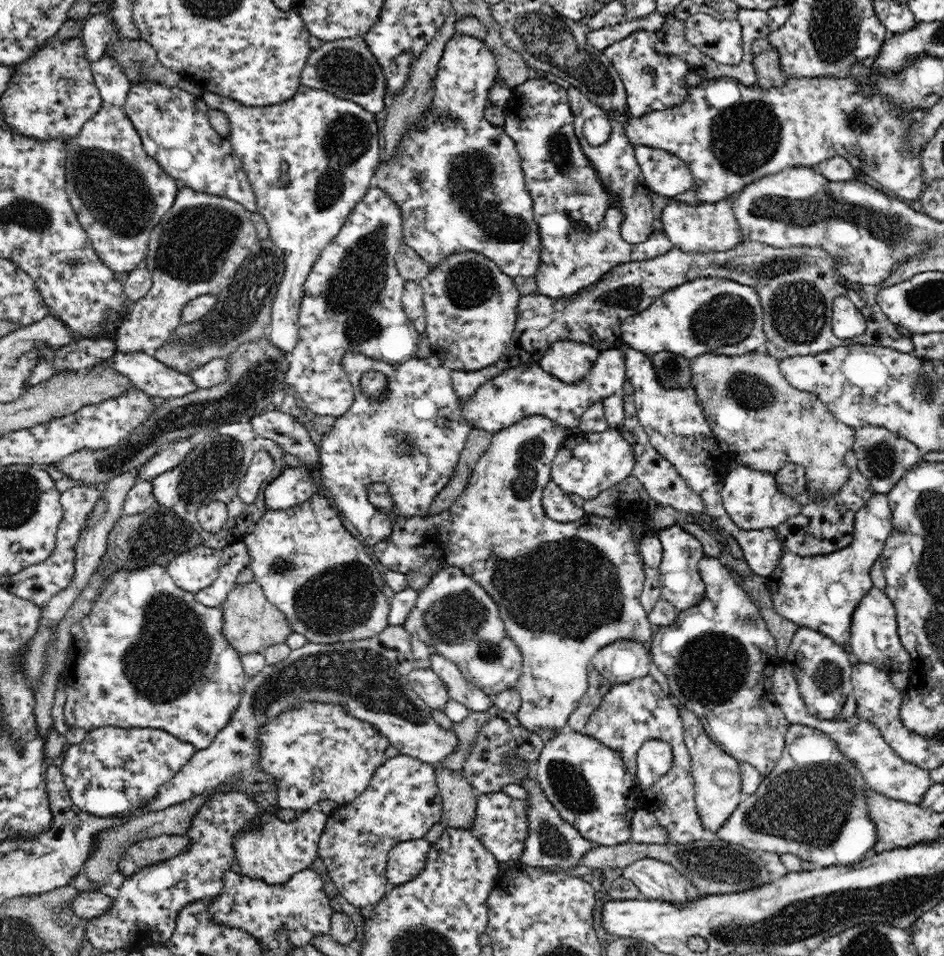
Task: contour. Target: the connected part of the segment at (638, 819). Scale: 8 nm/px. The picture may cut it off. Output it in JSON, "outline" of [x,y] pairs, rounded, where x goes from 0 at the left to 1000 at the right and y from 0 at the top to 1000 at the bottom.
{"outline":[[[676,845],[669,858],[666,859],[666,868],[669,871],[668,879],[678,883],[692,883],[699,887],[710,884],[708,872],[703,865],[696,860],[692,848],[684,845]]]}

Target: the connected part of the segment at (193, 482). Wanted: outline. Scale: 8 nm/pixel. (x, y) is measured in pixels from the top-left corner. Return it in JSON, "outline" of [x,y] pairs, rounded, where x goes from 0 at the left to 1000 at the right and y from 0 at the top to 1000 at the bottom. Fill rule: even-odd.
{"outline":[[[227,451],[219,453],[216,460],[204,469],[204,472],[197,477],[193,484],[169,495],[169,498],[165,498],[160,502],[164,525],[168,529],[181,531],[190,542],[201,548],[204,555],[212,560],[214,569],[220,573],[236,575],[242,569],[256,565],[267,556],[268,550],[275,546],[275,542],[284,536],[280,527],[281,510],[304,488],[300,479],[302,472],[294,467],[294,463],[284,460],[284,458],[278,458],[278,460],[282,462],[282,467],[278,469],[278,472],[284,473],[288,477],[290,487],[286,500],[278,506],[278,513],[273,515],[269,525],[261,527],[253,520],[251,514],[254,501],[261,496],[270,477],[265,471],[265,464],[258,467],[252,460],[248,460],[244,456],[229,454]],[[227,523],[237,524],[240,527],[243,540],[233,555],[220,559],[209,544],[209,533],[217,525]]]}

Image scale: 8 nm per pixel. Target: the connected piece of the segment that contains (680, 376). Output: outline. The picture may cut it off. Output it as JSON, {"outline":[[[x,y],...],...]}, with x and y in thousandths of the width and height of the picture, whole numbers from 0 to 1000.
{"outline":[[[697,368],[689,372],[697,401],[710,407],[733,407],[730,374],[713,368]]]}

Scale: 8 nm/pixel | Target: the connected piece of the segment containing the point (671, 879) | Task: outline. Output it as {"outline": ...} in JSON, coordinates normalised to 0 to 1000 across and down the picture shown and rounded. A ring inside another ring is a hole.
{"outline":[[[683,896],[663,906],[655,914],[669,922],[685,941],[727,946],[742,937],[733,924],[700,897]]]}

